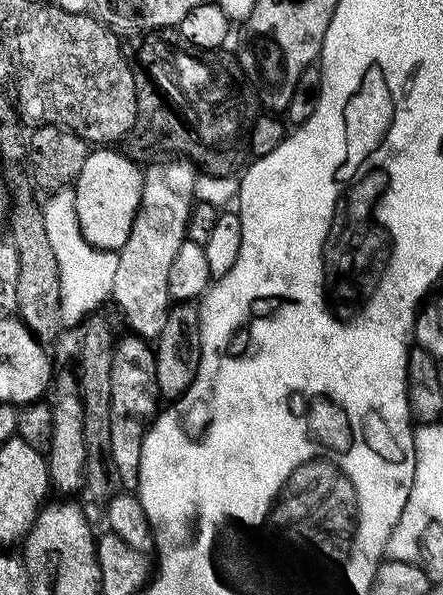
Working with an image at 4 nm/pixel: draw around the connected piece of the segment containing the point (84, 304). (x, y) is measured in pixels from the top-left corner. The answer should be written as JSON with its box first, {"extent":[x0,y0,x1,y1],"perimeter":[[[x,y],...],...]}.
{"extent":[43,187,119,325],"perimeter":[[[72,187],[59,188],[48,193],[49,201],[44,201],[43,211],[47,238],[51,241],[51,250],[55,254],[55,262],[59,262],[59,280],[61,282],[61,319],[66,325],[80,325],[86,318],[94,315],[97,308],[113,295],[115,272],[119,270],[119,255],[102,248],[91,246],[87,238],[83,238],[83,230],[79,226],[79,214],[75,214],[75,194]]]}

